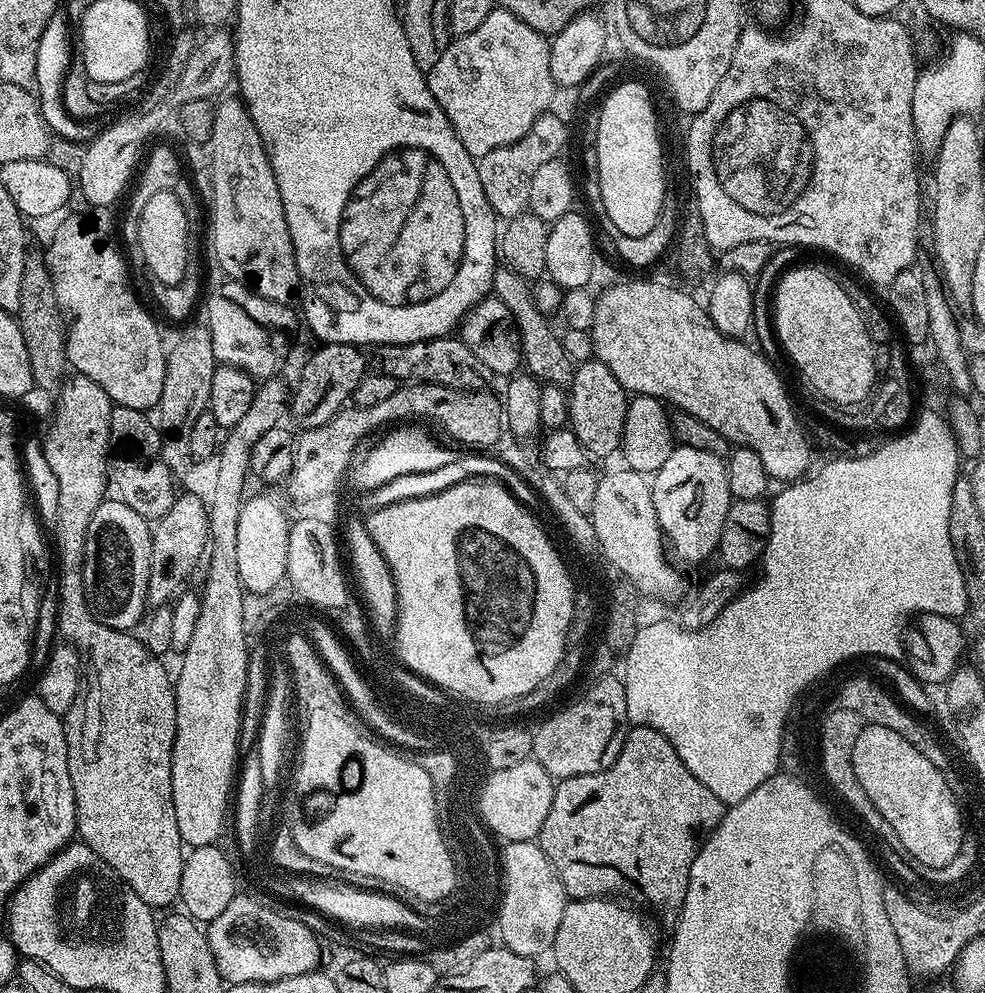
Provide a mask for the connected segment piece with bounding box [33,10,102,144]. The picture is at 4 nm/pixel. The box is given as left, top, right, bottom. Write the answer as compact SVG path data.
M57 10L46 24L39 38L37 65L35 66L35 90L41 104L41 114L51 133L70 142L87 144L100 132L101 123L96 120L81 122L77 117L70 116L63 102L64 79L70 65L72 48L70 48L70 21L65 11Z

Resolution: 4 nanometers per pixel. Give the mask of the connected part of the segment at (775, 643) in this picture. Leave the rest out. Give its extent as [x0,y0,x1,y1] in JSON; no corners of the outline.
[622,411,967,806]

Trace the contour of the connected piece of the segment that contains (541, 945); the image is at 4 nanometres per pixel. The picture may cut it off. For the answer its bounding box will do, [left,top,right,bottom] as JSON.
[499,840,566,958]

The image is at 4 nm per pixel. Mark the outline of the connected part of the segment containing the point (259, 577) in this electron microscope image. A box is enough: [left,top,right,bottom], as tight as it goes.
[238,495,289,593]

